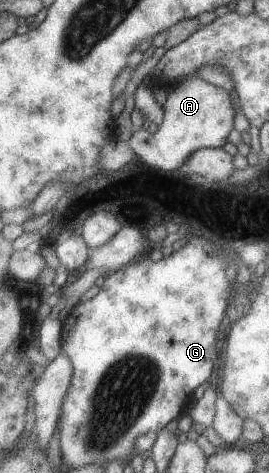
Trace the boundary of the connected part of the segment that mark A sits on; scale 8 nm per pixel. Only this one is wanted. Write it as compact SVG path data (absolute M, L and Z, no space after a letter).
M193 77L172 87L163 101L164 120L156 133L135 127L128 145L137 153L139 161L162 170L181 169L186 158L197 149L222 148L229 141L229 133L235 127L237 106L233 93Z

